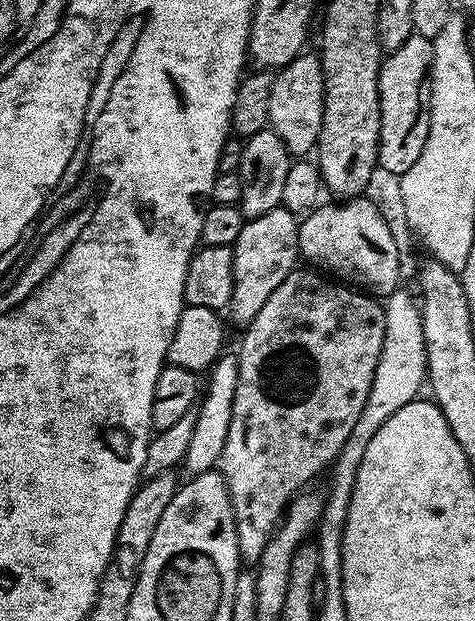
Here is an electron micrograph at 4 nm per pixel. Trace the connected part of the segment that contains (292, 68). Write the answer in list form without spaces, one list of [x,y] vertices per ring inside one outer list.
[[[317,54],[297,55],[286,67],[273,76],[271,96],[268,100],[269,130],[275,131],[284,141],[291,156],[306,155],[315,150],[324,121],[324,77],[322,60]]]

